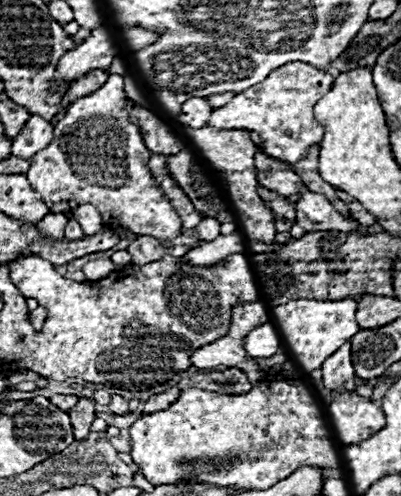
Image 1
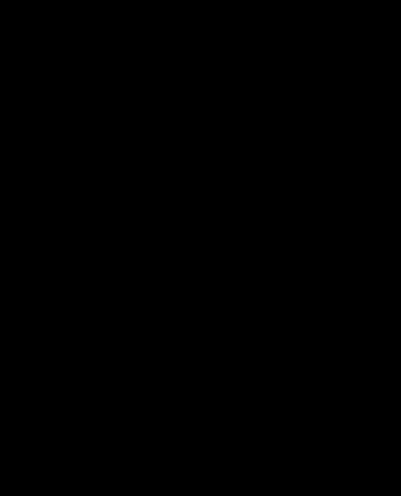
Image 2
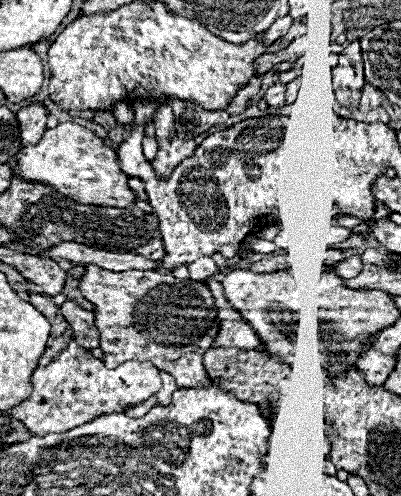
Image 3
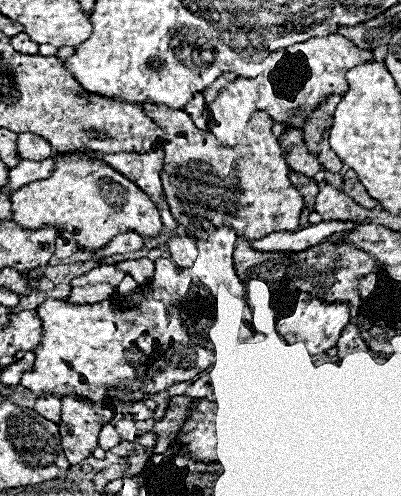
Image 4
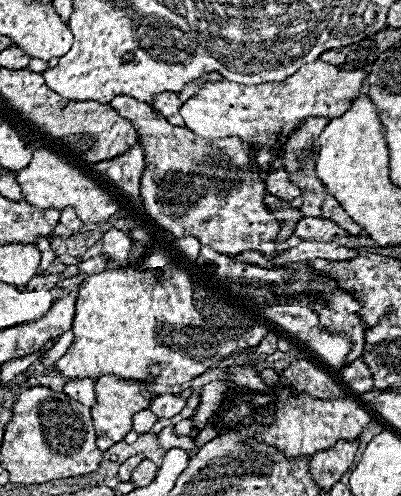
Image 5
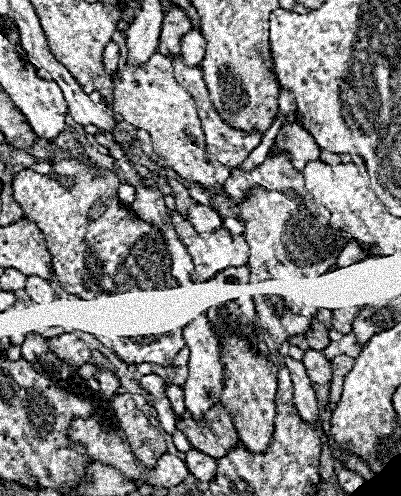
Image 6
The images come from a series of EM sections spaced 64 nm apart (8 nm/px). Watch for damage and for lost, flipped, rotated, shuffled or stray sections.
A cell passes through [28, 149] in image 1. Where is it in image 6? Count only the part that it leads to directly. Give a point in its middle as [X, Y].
[193, 46]

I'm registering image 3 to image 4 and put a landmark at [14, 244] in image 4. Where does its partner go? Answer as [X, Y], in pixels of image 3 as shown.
[399, 269]

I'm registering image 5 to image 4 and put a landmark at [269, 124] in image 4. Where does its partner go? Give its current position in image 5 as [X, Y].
[245, 150]

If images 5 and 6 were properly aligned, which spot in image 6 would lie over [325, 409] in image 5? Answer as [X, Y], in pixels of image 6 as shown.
[124, 444]

